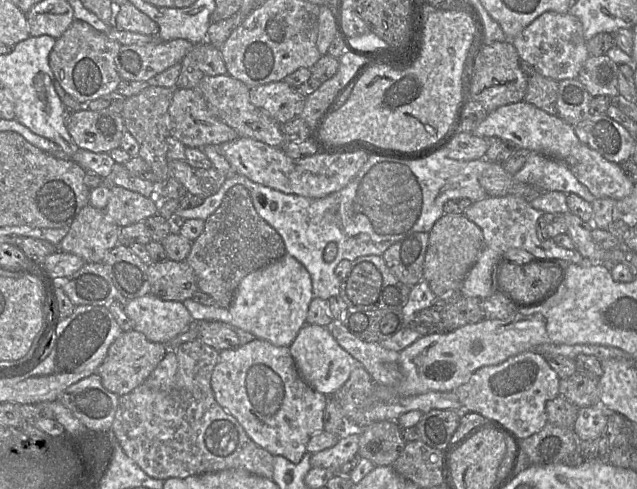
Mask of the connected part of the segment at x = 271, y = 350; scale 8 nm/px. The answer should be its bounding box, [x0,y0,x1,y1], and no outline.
[211,339,329,464]

